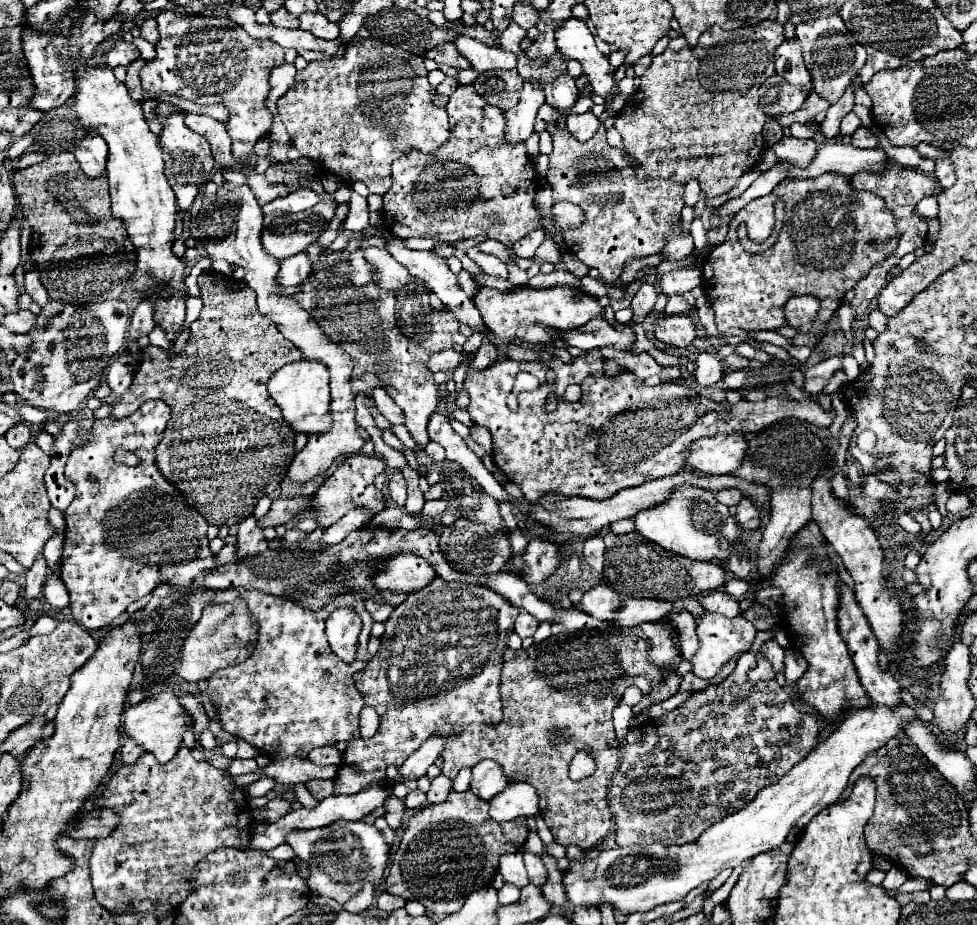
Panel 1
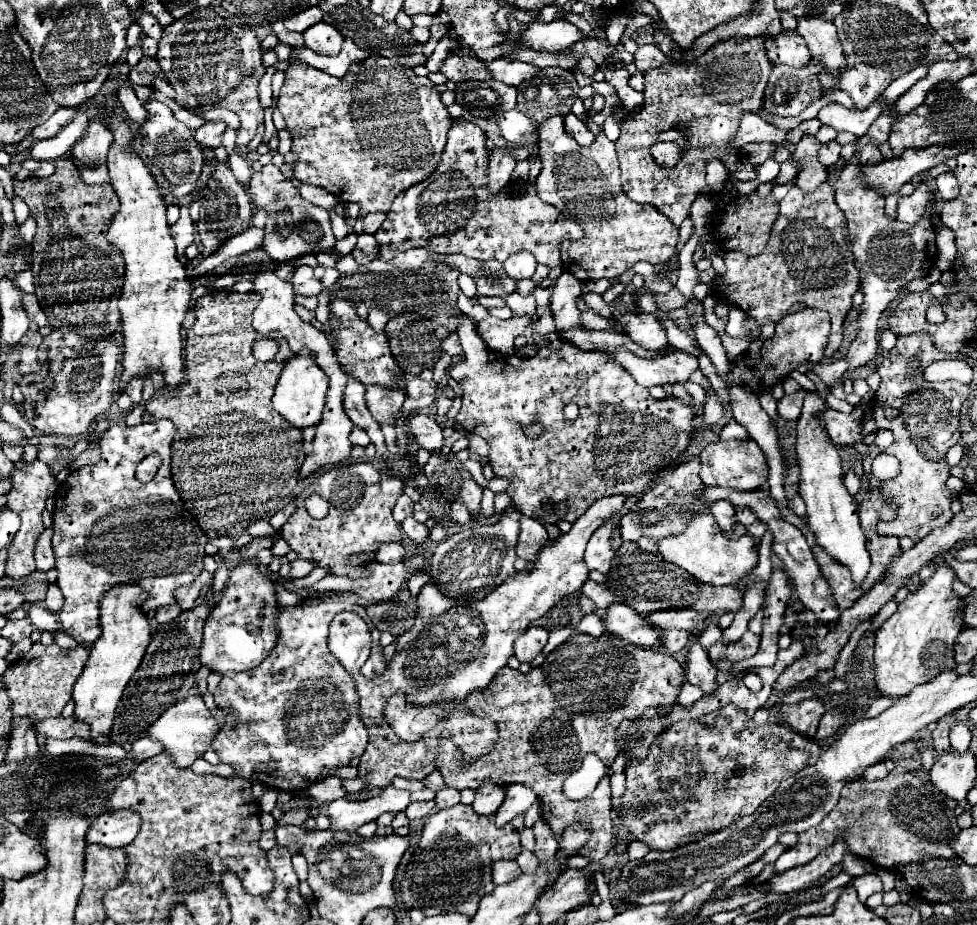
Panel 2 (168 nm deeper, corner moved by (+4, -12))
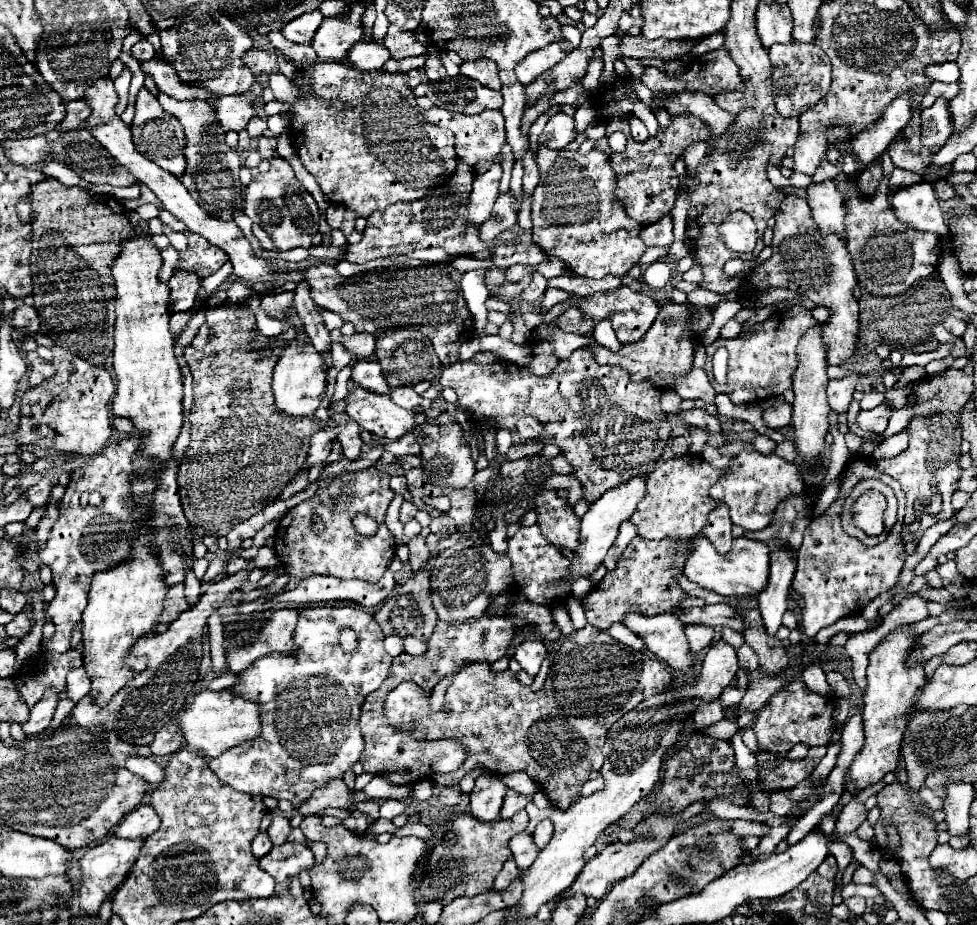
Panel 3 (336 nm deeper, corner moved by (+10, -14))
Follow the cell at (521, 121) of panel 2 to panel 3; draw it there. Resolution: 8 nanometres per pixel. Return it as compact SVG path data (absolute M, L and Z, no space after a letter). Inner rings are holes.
M431 108L425 112L425 118L455 134L455 150L457 152L465 150L465 154L457 154L457 156L461 156L461 160L465 160L471 166L475 166L479 160L495 158L501 146L505 144L505 118L499 110L485 110L477 116L465 116L465 114L455 114L443 108Z

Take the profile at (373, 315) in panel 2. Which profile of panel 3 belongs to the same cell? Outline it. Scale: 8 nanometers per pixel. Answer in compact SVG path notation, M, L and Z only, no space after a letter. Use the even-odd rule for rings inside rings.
M357 332L353 336L343 336L343 346L353 356L373 356L375 354L375 334Z

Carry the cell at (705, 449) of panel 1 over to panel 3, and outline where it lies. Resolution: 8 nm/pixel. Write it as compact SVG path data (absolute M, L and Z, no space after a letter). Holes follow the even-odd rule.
M741 440L729 442L721 448L711 448L705 444L701 458L717 470L725 470L725 474L709 488L709 496L719 502L725 502L731 510L731 522L745 530L761 530L771 522L771 512L777 504L789 494L801 494L805 482L801 480L801 472L795 464L785 462L775 454L759 454Z

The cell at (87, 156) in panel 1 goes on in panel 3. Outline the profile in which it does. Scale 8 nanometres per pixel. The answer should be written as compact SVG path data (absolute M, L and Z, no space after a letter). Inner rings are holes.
M109 78L105 80L97 80L95 88L89 88L89 92L85 92L85 102L91 108L91 116L85 120L85 124L95 126L101 122L109 122L113 120L115 114L115 104L117 104L117 92L113 88L113 82Z

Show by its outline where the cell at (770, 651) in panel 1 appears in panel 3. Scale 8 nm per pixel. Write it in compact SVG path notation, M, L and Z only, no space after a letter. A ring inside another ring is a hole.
M775 550L771 552L771 564L769 564L769 582L759 592L759 612L765 622L765 630L773 638L781 626L781 618L787 612L787 598L791 580L795 574L795 552L793 550Z

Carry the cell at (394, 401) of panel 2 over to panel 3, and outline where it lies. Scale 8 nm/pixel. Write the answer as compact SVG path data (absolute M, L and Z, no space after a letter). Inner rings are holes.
M359 360L353 364L353 376L355 384L359 384L361 388L375 392L375 394L389 394L391 386L385 382L385 376L381 372L381 366L377 362L367 362L367 360Z

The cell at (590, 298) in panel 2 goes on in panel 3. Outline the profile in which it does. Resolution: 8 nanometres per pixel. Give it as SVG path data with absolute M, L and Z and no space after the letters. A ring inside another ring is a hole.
M599 320L599 322L595 324L593 338L595 338L599 344L611 348L611 350L619 350L619 348L621 348L621 342L617 340L615 330L611 328L611 322L607 322L607 320Z

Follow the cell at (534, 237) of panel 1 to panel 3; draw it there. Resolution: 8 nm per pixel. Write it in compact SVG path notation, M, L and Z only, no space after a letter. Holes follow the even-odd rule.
M515 264L515 266L511 266L511 268L505 270L505 276L507 276L509 282L519 282L519 280L523 280L527 274L529 274L529 268L527 268L525 264Z

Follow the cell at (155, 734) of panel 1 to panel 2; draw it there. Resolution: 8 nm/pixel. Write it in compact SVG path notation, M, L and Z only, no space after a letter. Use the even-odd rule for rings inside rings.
M193 694L193 696L185 698L183 702L177 702L175 706L171 706L171 708L149 728L147 736L159 740L159 742L165 746L165 750L173 754L173 760L175 760L175 764L177 764L179 768L187 768L187 766L191 766L197 758L201 758L201 756L209 750L211 742L215 740L215 736L217 736L223 728L225 728L225 722L219 724L219 722L213 718L211 710L209 710L209 708L205 706L205 702L203 702L203 696L201 696L201 694Z

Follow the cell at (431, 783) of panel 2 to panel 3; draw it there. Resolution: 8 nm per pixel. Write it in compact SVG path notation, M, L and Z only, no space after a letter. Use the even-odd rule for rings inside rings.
M375 776L365 788L363 788L363 794L367 798L373 798L373 800L387 800L387 798L397 798L397 800L403 800L403 798L409 798L411 796L411 786L395 786L395 784L389 784L385 778L381 776Z

